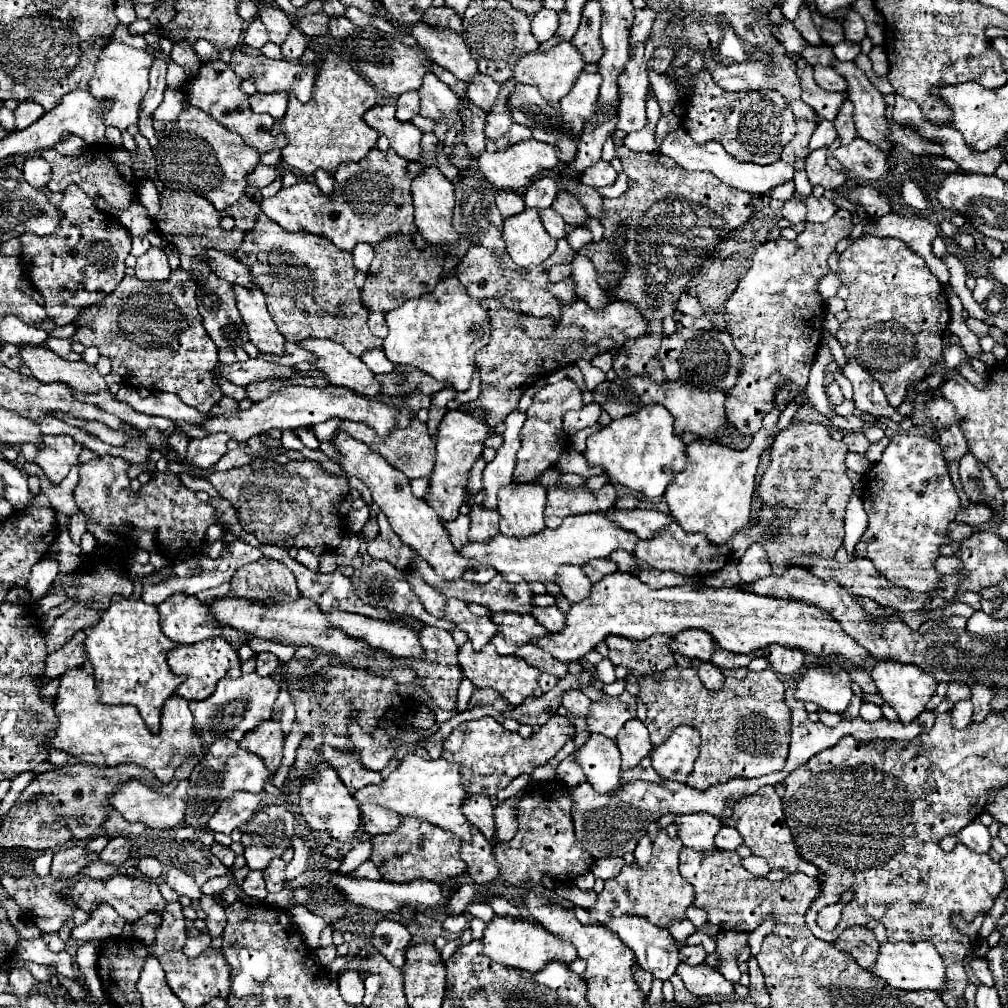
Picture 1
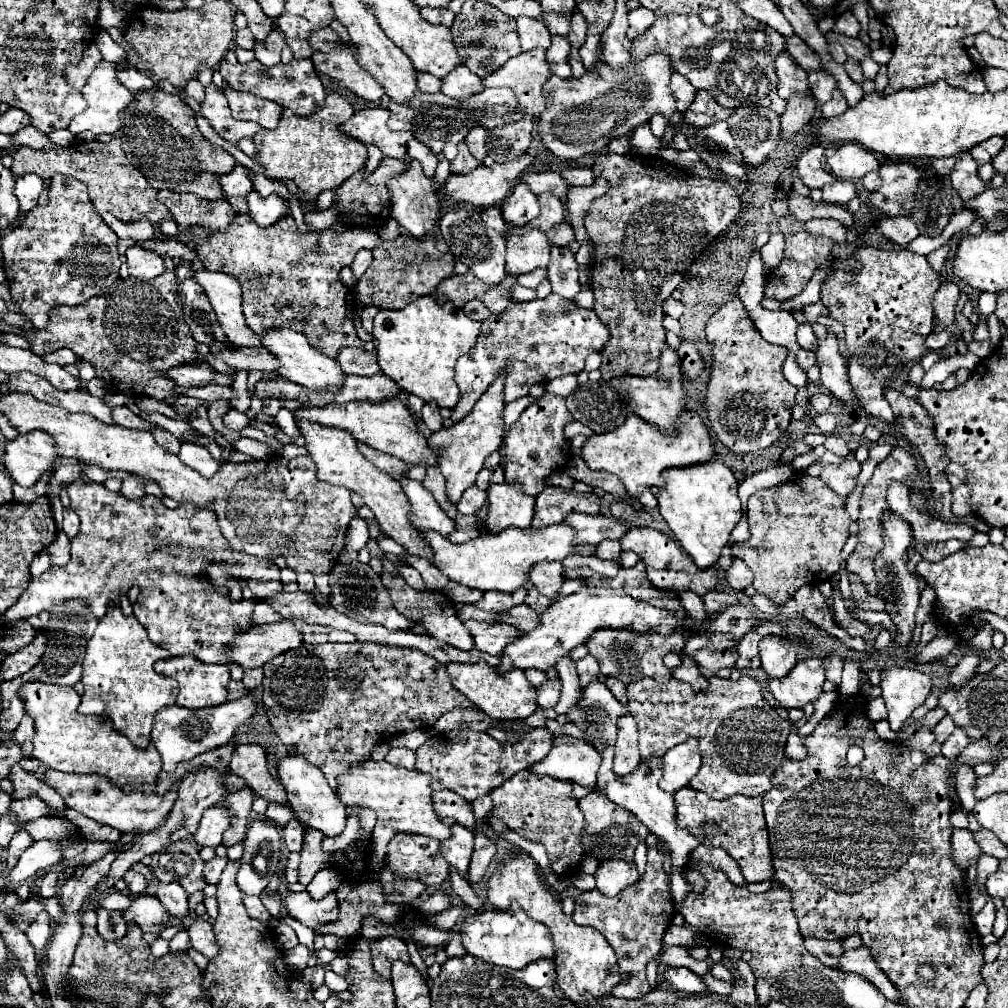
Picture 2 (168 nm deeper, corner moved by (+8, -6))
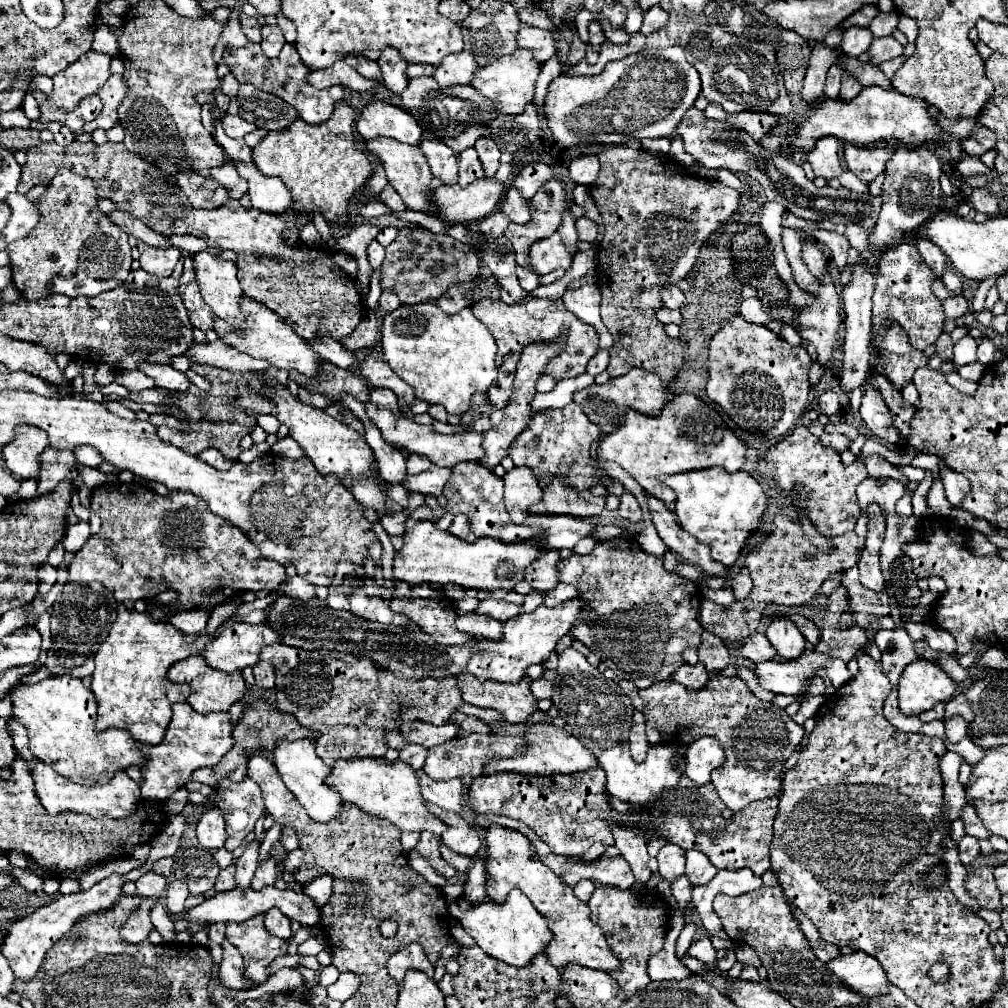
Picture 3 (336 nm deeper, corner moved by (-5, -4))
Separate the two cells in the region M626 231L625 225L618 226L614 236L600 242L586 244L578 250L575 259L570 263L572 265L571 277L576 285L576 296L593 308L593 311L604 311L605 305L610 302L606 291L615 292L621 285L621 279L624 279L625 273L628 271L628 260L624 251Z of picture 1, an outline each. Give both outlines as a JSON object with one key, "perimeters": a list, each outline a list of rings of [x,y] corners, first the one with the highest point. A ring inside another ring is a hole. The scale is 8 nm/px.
{"perimeters":[[[[618,226],[614,236],[603,239],[600,242],[590,242],[578,250],[586,259],[591,260],[597,272],[597,281],[603,289],[615,292],[621,285],[628,271],[628,260],[625,256],[627,228]]],[[[578,253],[570,264],[572,265],[571,277],[576,285],[576,296],[593,308],[593,311],[604,311],[610,298],[606,289],[603,289],[597,281],[597,272],[591,260]]]]}

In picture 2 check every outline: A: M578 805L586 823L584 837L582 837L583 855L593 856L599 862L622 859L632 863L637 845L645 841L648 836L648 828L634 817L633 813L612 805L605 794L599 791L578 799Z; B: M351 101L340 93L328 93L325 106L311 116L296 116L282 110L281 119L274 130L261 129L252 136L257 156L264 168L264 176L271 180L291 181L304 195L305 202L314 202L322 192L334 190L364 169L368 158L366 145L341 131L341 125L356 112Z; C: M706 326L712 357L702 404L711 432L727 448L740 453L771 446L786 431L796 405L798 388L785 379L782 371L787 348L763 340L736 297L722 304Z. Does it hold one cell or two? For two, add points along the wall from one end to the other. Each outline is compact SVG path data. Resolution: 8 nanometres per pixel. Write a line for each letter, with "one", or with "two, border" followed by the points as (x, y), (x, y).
A: one
B: one
C: one

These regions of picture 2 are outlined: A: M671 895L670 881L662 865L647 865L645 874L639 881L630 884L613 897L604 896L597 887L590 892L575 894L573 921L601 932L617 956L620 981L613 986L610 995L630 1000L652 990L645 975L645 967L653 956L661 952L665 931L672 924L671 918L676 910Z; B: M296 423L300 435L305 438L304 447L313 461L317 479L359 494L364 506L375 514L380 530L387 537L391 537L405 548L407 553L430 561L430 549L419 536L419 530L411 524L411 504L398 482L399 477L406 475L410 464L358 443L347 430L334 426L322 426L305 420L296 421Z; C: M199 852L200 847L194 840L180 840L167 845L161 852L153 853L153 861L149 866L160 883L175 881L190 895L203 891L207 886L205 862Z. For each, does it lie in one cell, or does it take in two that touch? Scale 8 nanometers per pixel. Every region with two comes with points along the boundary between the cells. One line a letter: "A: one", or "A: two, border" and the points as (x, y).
A: one
B: two, border (358, 443), (358, 449), (366, 457), (379, 469), (397, 480)
C: one

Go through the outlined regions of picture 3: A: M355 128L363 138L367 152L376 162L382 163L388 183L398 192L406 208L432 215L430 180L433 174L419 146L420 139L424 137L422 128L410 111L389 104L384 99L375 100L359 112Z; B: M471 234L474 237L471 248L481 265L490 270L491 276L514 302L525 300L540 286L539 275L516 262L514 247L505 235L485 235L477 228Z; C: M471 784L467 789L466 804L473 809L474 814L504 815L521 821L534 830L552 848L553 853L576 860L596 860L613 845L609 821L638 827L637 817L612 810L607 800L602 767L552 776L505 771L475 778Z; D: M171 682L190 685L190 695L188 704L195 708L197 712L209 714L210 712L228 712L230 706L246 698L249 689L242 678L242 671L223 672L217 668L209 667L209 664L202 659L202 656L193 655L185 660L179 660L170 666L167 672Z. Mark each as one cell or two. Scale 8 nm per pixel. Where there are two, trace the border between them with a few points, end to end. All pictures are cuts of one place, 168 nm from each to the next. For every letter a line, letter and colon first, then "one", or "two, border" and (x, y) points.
A: two, border (364, 142), (382, 136), (398, 139), (411, 145), (418, 145)
B: two, border (519, 265), (515, 268), (516, 277), (519, 285), (529, 294)
C: one
D: one

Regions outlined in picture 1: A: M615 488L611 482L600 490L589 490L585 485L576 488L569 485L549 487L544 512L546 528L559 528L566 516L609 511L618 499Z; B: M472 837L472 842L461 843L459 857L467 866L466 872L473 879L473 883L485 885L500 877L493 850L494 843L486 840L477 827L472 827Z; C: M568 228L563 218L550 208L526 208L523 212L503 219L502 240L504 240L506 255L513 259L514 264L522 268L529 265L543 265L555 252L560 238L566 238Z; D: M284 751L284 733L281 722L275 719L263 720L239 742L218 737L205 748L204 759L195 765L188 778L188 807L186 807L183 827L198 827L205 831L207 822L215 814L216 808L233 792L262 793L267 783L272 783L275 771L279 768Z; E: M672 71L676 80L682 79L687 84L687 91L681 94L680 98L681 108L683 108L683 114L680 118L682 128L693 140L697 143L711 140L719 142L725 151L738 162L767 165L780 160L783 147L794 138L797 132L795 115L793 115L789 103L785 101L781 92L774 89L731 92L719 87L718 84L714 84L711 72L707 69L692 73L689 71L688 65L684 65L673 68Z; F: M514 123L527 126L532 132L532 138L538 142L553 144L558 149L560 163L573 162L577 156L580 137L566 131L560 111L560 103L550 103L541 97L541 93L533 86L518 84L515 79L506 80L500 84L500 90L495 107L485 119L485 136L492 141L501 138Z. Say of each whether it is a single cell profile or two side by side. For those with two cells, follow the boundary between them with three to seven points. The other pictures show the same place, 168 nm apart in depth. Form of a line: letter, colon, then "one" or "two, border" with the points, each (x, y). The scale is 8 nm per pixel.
A: one
B: one
C: two, border (538, 209), (540, 222), (557, 241)
D: two, border (238, 742), (241, 747), (258, 755), (264, 761), (266, 767), (273, 773)
E: one
F: two, border (519, 84), (510, 97), (511, 117), (514, 122)

